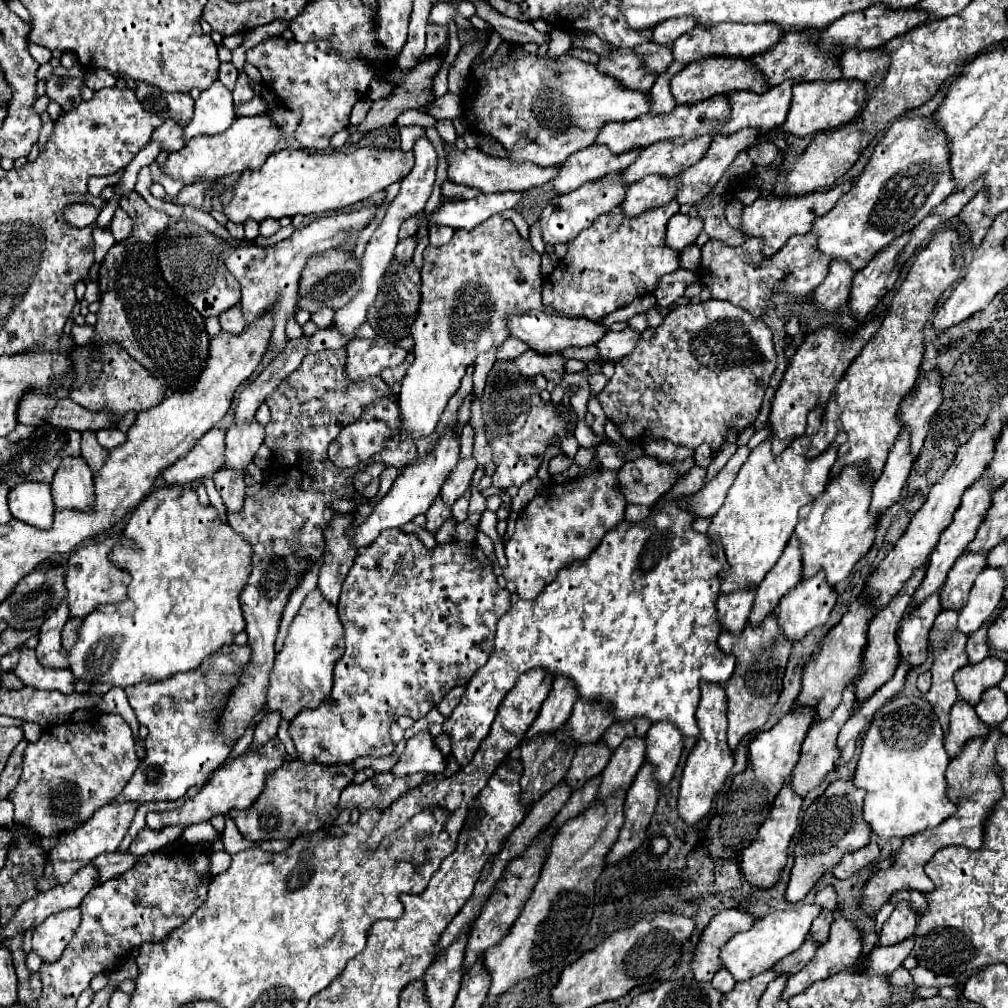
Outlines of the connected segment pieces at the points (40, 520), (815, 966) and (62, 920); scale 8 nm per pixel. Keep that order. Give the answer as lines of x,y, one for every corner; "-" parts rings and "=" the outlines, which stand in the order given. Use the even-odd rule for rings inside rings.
45,481
19,483
9,491
9,509
15,519
39,529
49,529
55,513
51,485
=
841,915
835,917
835,921
831,925
829,941
821,949
817,949
811,963
807,963
807,967
803,967
803,971
799,971
799,975
791,975
787,979
781,999
799,995
807,987
811,987
815,981
827,979
835,973
847,969
849,965
857,963
859,955
861,955
861,931
857,931
=
65,909
49,915
33,933
33,951
37,951
43,961
55,961
61,957
63,949
71,941
73,933
81,923
79,909

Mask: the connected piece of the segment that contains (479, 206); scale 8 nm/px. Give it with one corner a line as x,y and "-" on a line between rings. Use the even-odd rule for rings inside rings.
481,193
475,199
467,199
461,203
445,203
443,207
435,209
431,215
423,215
419,223
439,223
449,225
453,229
473,229
485,219
495,213
503,213
505,209
513,209
525,193

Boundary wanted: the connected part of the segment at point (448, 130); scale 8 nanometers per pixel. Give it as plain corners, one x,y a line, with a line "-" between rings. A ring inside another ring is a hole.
443,119
443,121
437,121
437,131
439,131
439,135
441,135
441,139
443,141
447,141
449,145
455,145
457,143
457,131
455,131
455,127
453,127
453,123
449,121
449,119

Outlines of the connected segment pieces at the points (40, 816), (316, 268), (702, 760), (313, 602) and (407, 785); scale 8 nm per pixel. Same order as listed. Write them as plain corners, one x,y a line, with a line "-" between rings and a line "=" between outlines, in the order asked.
103,713
93,721
67,721
43,731
37,743
29,743
23,755
23,775
17,787
9,793
9,799
15,805
15,823
31,825
39,835
51,837
53,833
69,833
85,823
97,809
115,801
115,795
123,791
131,775
139,765
135,753
135,741
129,725
121,715
=
329,249
321,255
315,255
307,261
301,281
299,281
299,297
297,297
297,305
301,309
307,309
311,313
323,309
323,307
331,307
331,309
341,309
345,307
351,299
355,299
355,295
361,291
361,267
359,267
359,259
353,257
351,251
343,251
343,249
=
701,681
701,703
697,709
697,723
699,723
699,739
687,757
687,765
681,777
679,789
679,815
687,825
697,825
711,809
713,797
721,791
727,781
729,771
735,765
733,753
727,745
727,695
721,683
=
313,589
289,625
285,645
271,669
267,695
269,711
281,711
283,719
293,721
303,709
317,709
333,687
333,667
341,659
343,651
343,627
337,617
337,607
331,605
319,589
=
377,773
361,785
351,783
341,793
339,809
353,809
353,807
359,807
361,811
367,811
371,807
387,809
405,791
421,785
425,777
427,777
425,773
407,775
407,777
395,777
393,773

